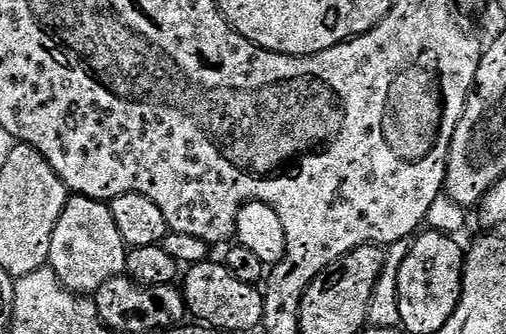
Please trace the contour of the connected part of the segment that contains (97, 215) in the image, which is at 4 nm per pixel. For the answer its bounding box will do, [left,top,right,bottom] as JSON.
[48,195,129,293]

